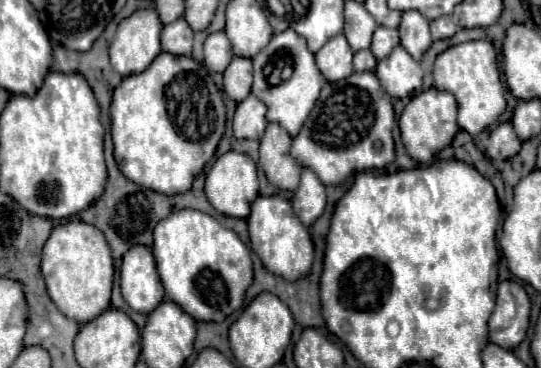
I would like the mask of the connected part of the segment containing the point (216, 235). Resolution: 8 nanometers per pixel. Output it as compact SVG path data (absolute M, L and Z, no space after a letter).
M181 209L171 213L167 219L159 221L155 227L155 243L153 255L157 261L157 271L161 283L165 287L167 299L183 307L195 321L215 321L221 323L231 313L239 311L245 301L245 293L253 283L253 263L245 243L239 235L227 227L223 227L215 217L195 211L195 209Z

